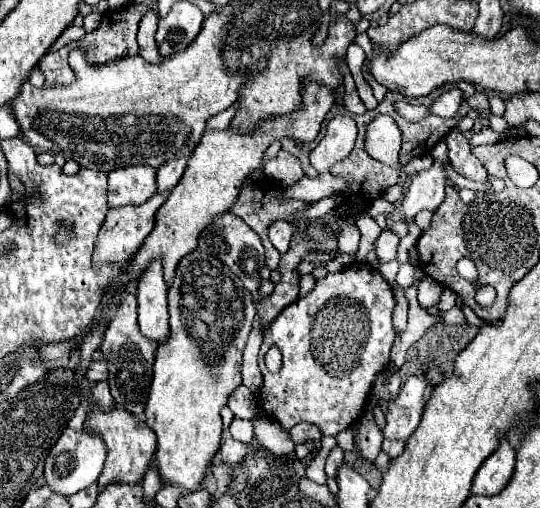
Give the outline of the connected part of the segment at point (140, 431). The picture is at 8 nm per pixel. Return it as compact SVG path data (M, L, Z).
M93 410L85 422L87 430L99 432L101 438L105 440L107 446L107 462L105 468L97 480L99 492L109 486L109 484L129 484L135 486L145 478L147 468L153 462L153 452L157 448L157 438L155 432L151 432L151 428L147 428L143 422L135 422L135 418L125 412L125 410L109 410L109 412L101 412L101 410Z

